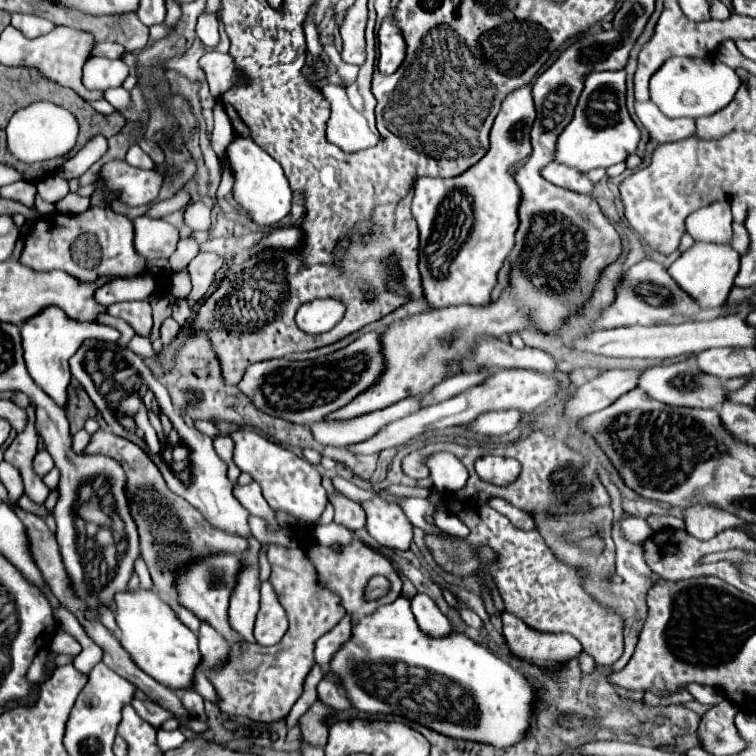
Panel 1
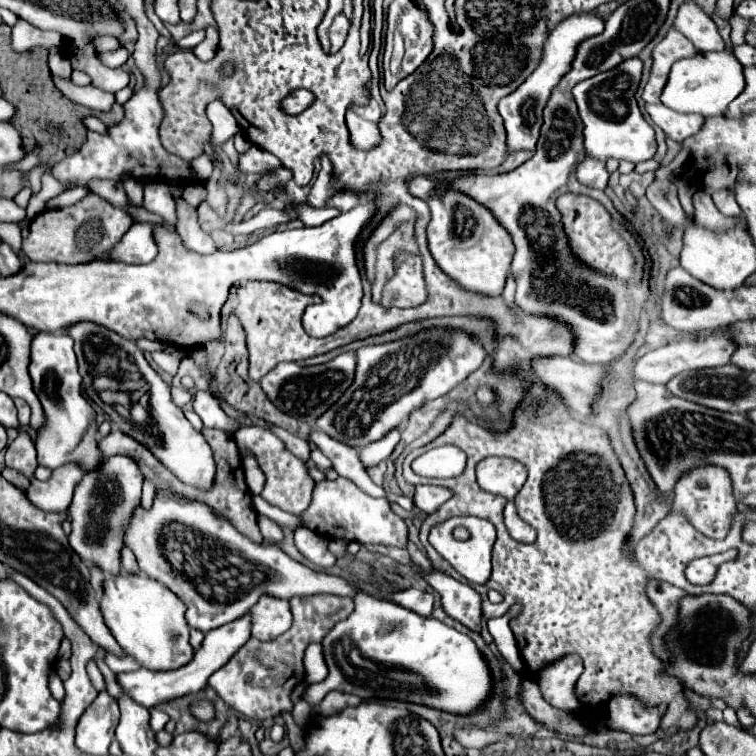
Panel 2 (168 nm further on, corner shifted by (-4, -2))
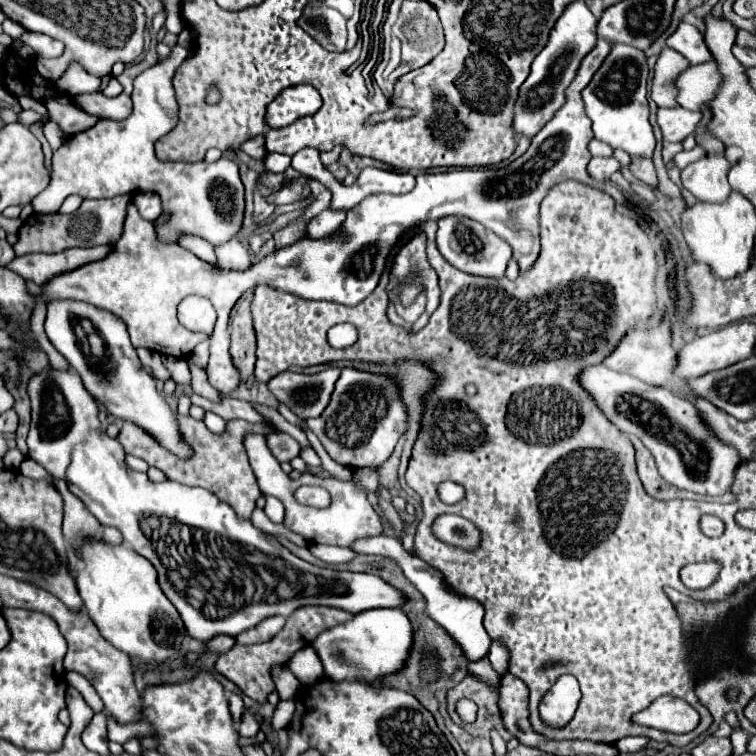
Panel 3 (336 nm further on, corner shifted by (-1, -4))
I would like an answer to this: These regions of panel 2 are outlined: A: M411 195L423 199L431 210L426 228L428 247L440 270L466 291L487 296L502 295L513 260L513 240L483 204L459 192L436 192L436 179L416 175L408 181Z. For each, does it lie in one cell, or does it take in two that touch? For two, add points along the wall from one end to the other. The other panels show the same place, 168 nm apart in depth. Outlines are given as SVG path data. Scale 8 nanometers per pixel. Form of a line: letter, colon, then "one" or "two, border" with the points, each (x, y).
A: one

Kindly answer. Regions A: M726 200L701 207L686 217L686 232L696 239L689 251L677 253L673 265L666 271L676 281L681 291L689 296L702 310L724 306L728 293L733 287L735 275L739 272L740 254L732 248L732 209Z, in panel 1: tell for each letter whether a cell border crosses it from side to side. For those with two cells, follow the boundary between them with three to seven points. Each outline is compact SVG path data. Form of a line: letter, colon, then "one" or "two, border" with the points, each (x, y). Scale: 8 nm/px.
A: two, border (696, 241), (700, 240), (731, 246)

